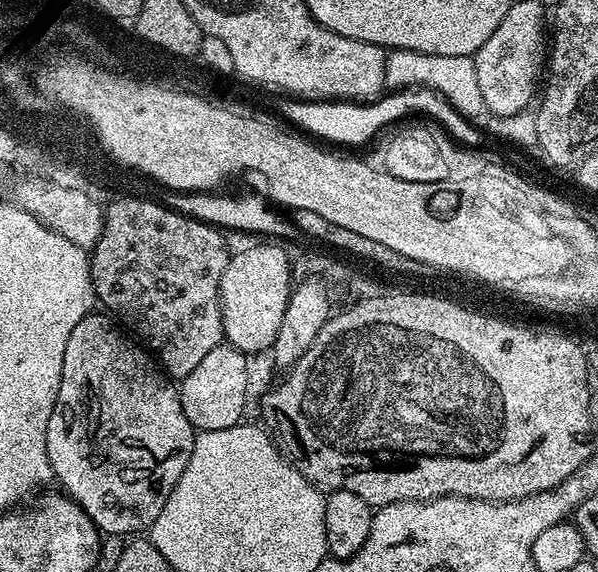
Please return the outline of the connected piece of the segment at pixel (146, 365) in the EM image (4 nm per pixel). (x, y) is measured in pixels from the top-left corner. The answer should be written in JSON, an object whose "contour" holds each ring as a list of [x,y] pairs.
{"contour":[[[103,312],[86,314],[77,324],[77,328],[73,328],[73,332],[69,332],[69,340],[65,344],[65,360],[61,368],[61,388],[57,392],[57,400],[53,404],[53,412],[49,416],[49,428],[45,432],[45,448],[54,481],[56,483],[59,481],[64,486],[60,487],[65,491],[67,497],[72,498],[91,517],[93,524],[100,532],[104,535],[129,534],[127,536],[135,536],[140,533],[138,530],[146,531],[153,524],[153,520],[157,520],[157,516],[161,516],[161,508],[165,508],[165,500],[169,500],[169,492],[173,492],[177,480],[181,480],[181,472],[185,472],[185,464],[189,464],[189,456],[193,452],[197,431],[181,408],[178,389],[169,381],[168,375],[156,365],[152,355],[138,341],[128,337],[106,313],[103,313],[104,315],[99,313]]]}

